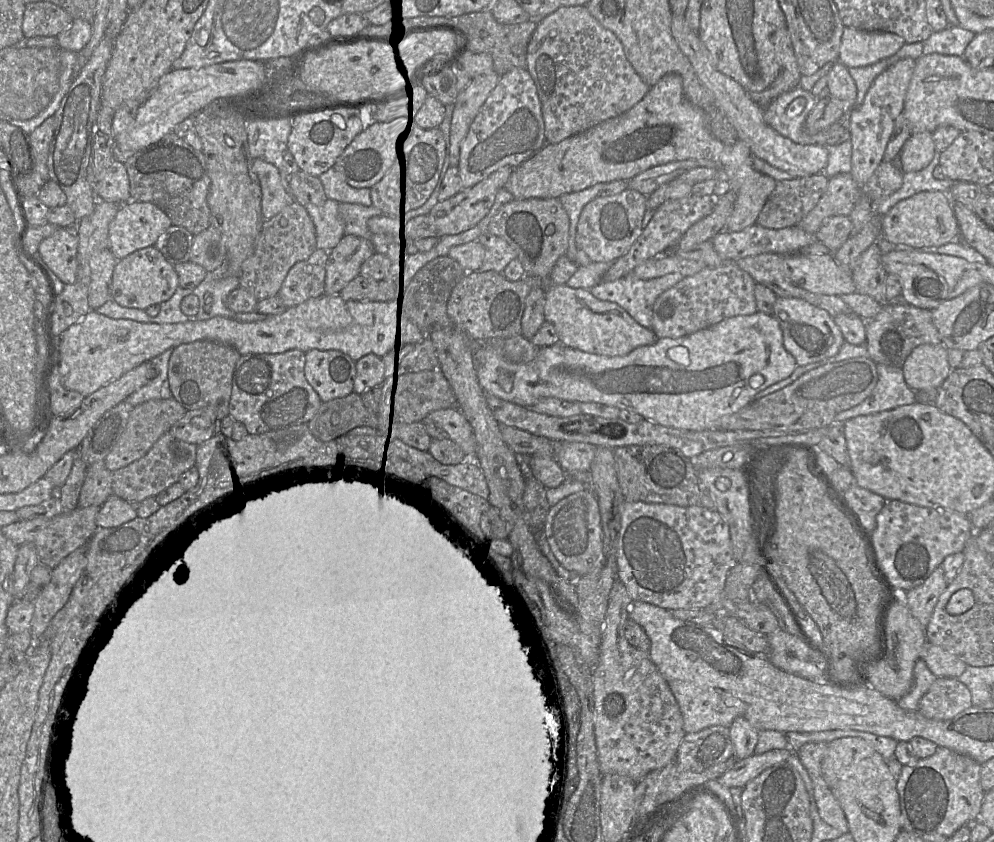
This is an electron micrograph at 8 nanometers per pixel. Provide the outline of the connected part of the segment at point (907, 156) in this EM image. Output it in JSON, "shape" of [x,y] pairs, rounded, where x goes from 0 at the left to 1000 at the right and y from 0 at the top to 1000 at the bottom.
{"shape":[[[918,157],[909,170],[904,195],[909,205],[933,198],[943,182],[937,157]]]}

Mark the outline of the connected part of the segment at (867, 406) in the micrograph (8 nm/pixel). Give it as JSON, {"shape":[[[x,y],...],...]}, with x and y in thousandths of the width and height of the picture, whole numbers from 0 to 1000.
{"shape":[[[881,432],[882,456],[877,467],[865,480],[843,490],[839,495],[840,505],[862,495],[880,492],[916,481],[922,477],[922,466],[911,456],[907,436]]]}

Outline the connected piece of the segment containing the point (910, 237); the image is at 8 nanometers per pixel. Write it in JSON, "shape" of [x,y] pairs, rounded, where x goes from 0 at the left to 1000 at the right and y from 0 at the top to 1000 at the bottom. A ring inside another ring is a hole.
{"shape":[[[928,227],[901,241],[886,258],[886,281],[902,292],[946,293],[965,284],[958,236],[951,228]]]}

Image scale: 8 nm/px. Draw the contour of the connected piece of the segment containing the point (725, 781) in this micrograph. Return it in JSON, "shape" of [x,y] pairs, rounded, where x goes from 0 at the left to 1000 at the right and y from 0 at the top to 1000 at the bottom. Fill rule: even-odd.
{"shape":[[[780,890],[773,893],[770,893],[768,895],[758,895],[752,900],[740,903],[739,906],[736,909],[736,911],[730,916],[724,924],[720,925],[722,929],[731,936],[736,935],[745,935],[748,936],[748,933],[758,924],[763,922],[765,918],[767,918],[769,914],[785,906],[790,905],[793,903],[795,897],[797,894],[796,890]]]}

